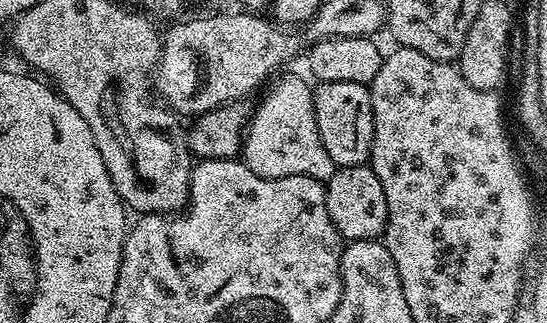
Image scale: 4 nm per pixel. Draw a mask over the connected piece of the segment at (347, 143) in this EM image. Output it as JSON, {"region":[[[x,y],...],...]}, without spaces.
{"region":[[[320,82],[313,91],[314,115],[325,151],[338,168],[361,165],[370,160],[372,149],[372,101],[368,86],[357,83]]]}

